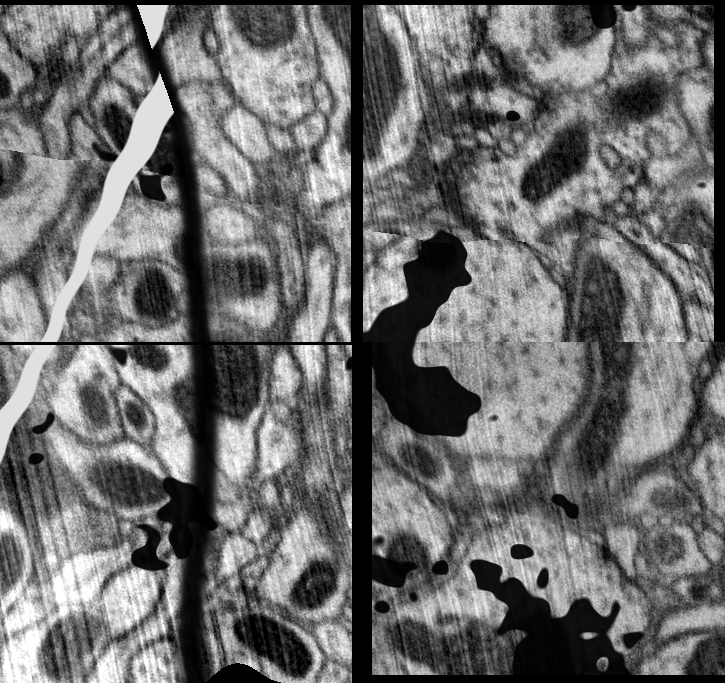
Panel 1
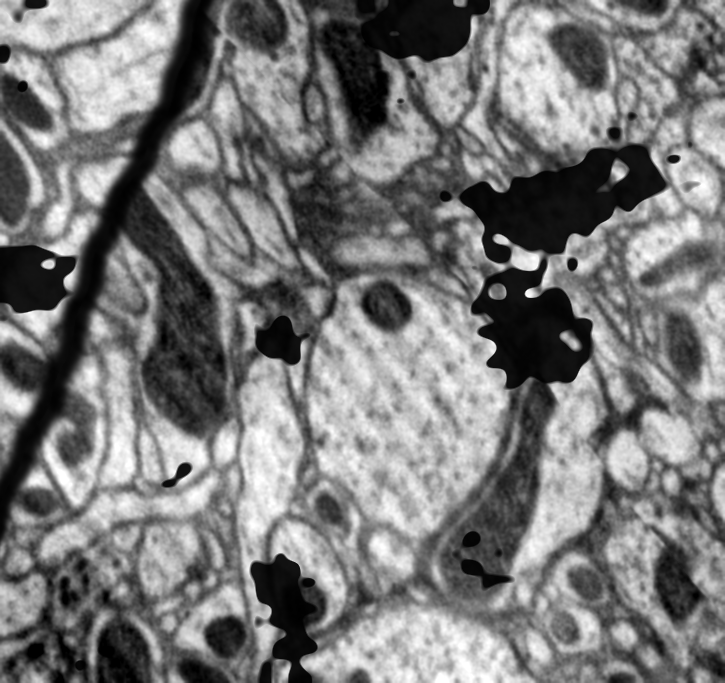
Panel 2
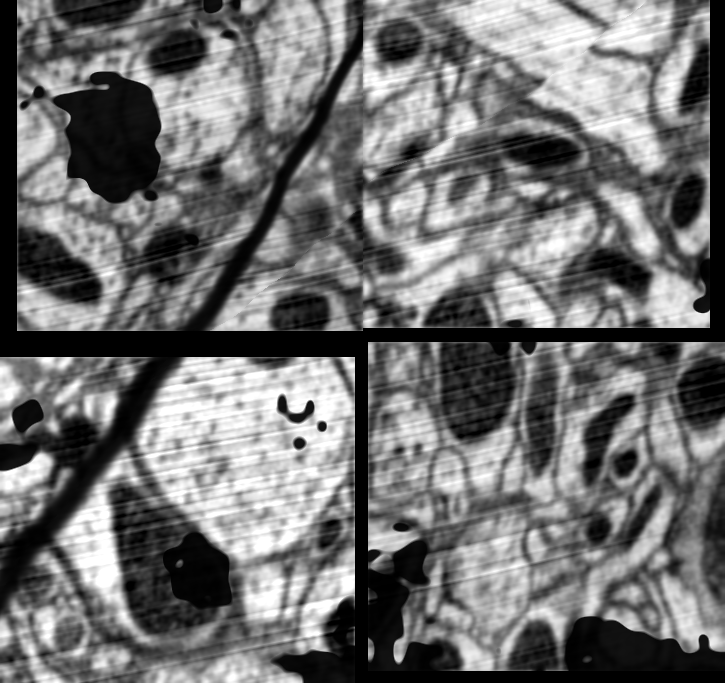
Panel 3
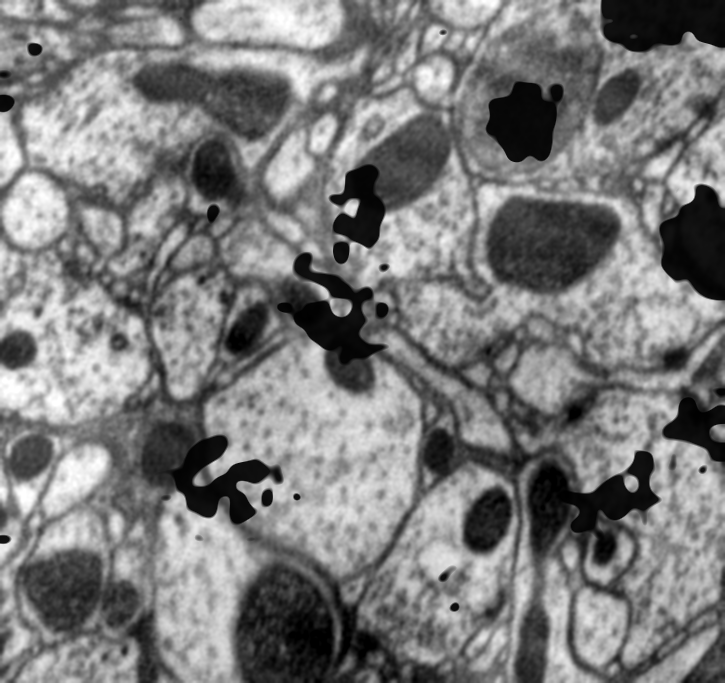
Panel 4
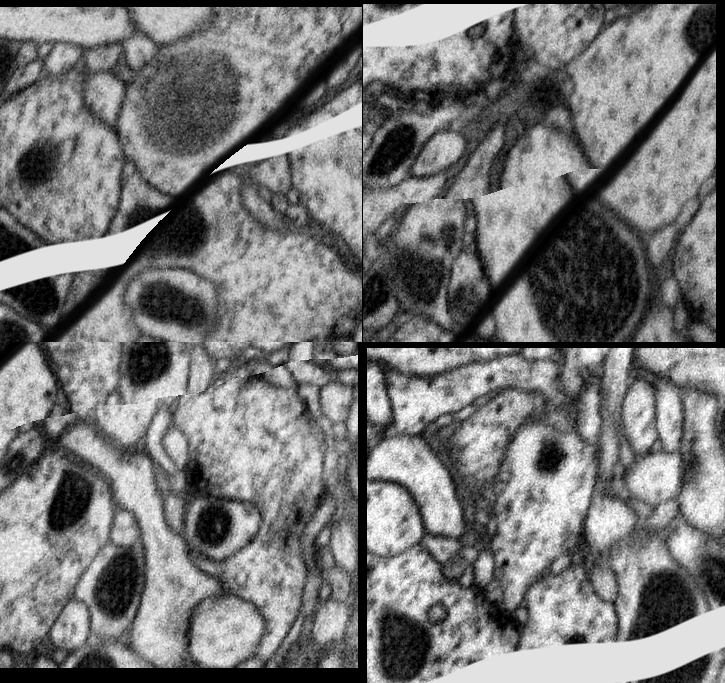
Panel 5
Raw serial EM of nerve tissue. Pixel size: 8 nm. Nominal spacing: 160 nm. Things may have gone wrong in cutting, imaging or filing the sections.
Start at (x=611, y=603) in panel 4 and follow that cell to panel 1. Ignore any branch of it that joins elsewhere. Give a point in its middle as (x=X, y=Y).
(x=131, y=597)

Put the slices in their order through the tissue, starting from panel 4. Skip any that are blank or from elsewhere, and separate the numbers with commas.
4, 5, 3, 2, 1

